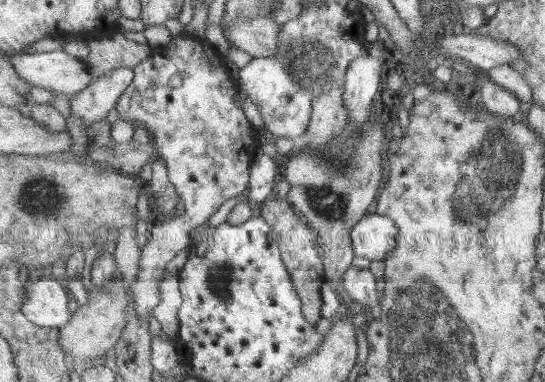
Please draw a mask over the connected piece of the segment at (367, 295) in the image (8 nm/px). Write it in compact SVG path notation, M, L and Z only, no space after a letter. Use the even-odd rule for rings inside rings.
M350 266L348 272L344 274L342 285L353 300L367 309L380 304L378 279L369 269Z

